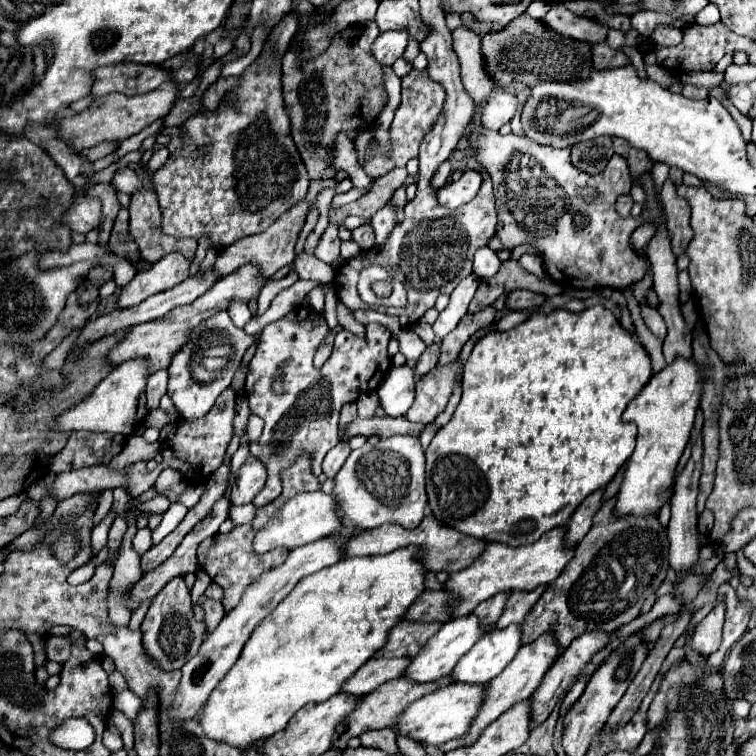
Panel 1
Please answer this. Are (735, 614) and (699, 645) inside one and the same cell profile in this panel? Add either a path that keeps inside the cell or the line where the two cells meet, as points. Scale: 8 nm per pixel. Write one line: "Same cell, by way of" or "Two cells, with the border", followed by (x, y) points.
Two cells, with the border (706, 658), (711, 654), (715, 653), (719, 649), (722, 642), (722, 630), (725, 622), (726, 613), (726, 603), (724, 602)

